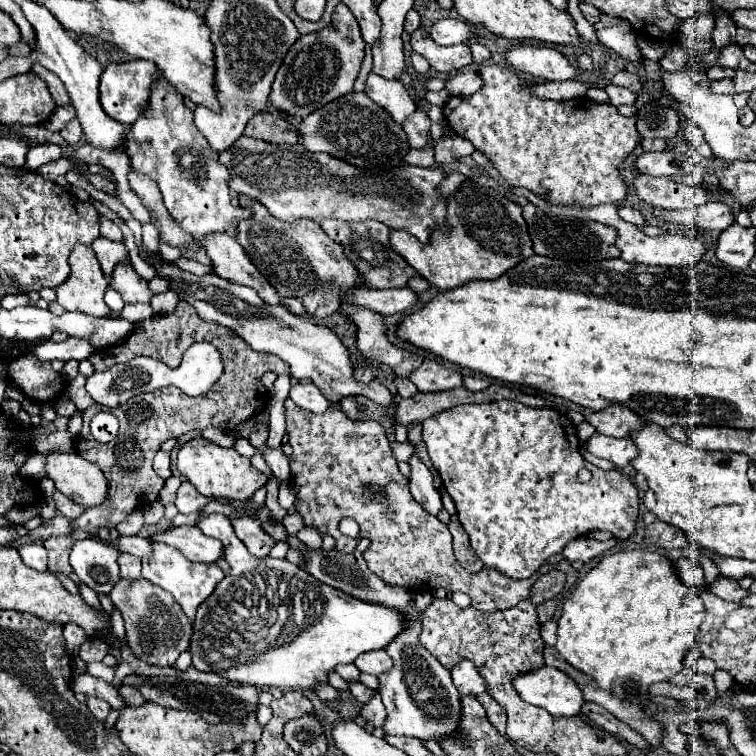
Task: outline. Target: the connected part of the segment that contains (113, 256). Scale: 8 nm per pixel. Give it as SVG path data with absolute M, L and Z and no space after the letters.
M98 237L94 243L92 243L92 249L96 251L96 257L100 261L100 267L104 271L106 277L112 275L114 267L118 261L126 261L128 259L128 251L126 251L126 245L122 243L114 243L110 239L104 239L104 237Z

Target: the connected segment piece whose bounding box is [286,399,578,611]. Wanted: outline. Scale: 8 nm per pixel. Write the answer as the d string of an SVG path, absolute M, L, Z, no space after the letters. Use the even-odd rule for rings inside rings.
M286 399L286 431L290 435L288 443L294 449L290 455L290 471L292 485L296 485L296 513L302 515L304 525L316 527L320 535L334 537L334 549L340 553L354 553L358 539L368 537L372 545L364 553L364 561L386 585L404 587L408 591L432 591L440 587L462 591L472 599L472 607L478 611L514 607L528 597L536 579L548 569L560 569L566 573L568 581L564 591L570 591L576 585L578 571L570 561L544 565L526 581L510 581L498 575L498 571L488 569L482 569L480 573L468 573L462 569L454 559L448 527L438 521L438 517L426 513L410 495L408 479L398 471L388 437L380 423L354 423L342 411L324 411L316 415ZM344 517L352 517L360 525L356 539L340 533L338 523Z

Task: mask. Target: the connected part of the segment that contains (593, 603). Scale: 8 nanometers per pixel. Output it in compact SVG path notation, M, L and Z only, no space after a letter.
M648 549L620 551L604 557L596 567L592 567L564 603L554 649L572 667L592 677L600 689L608 689L622 701L648 709L650 685L670 681L670 677L684 669L684 657L694 647L704 613L702 601L692 595L692 589L686 587L682 579L678 579L670 559Z

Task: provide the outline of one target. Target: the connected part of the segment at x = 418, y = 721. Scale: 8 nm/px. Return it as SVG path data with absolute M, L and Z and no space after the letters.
M414 619L410 627L386 647L388 655L394 659L392 671L380 675L380 695L382 703L388 711L388 719L384 723L384 731L388 735L408 735L418 739L446 739L454 735L460 727L462 717L462 703L460 693L456 691L450 671L430 655L420 643L420 619Z

